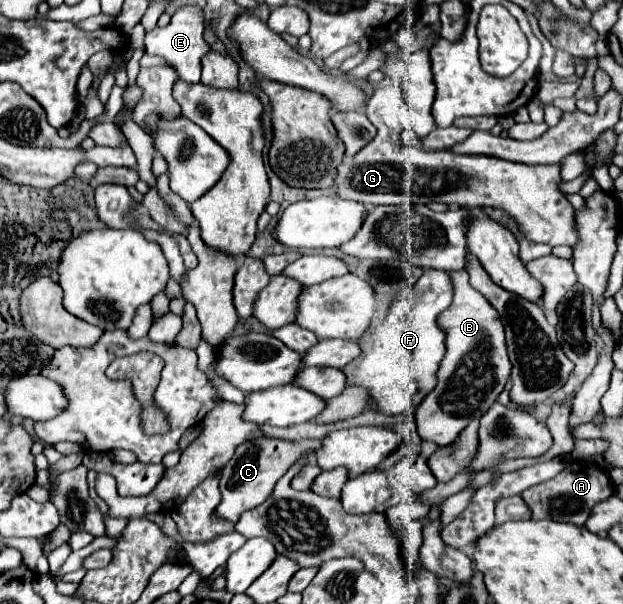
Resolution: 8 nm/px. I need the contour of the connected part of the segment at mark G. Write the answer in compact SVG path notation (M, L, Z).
M386 83L380 85L368 105L366 105L366 115L368 119L378 127L376 137L364 145L354 157L344 159L338 169L336 169L336 193L342 199L354 199L364 205L376 207L376 205L400 205L400 203L420 203L428 205L432 201L446 203L446 205L460 205L460 207L500 207L508 211L518 225L522 227L522 233L536 243L548 243L548 245L568 245L574 247L578 243L578 233L576 233L576 223L574 223L574 207L562 197L558 191L560 185L560 165L520 165L496 157L486 157L486 155L460 155L452 151L426 151L426 149L416 149L416 147L406 147L400 141L400 131L402 125L398 121L398 109L394 103L398 103L400 95L400 83Z

